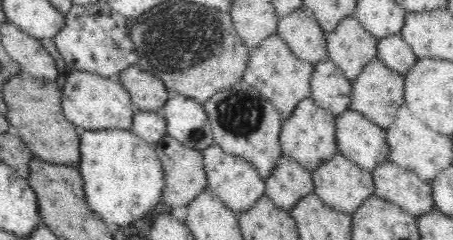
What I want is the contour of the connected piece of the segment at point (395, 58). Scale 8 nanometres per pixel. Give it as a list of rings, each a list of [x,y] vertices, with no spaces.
[[[401,33],[388,34],[376,41],[376,57],[389,69],[400,74],[407,73],[417,59],[411,46],[403,39]]]

